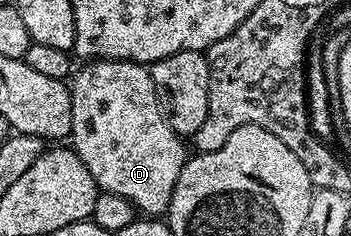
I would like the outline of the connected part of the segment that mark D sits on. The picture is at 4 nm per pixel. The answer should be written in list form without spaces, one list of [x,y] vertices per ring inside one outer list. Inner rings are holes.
[[[102,59],[84,65],[69,85],[73,103],[70,148],[89,167],[89,175],[102,192],[129,199],[140,214],[166,214],[185,160],[185,141],[163,118],[150,68],[135,61]]]

